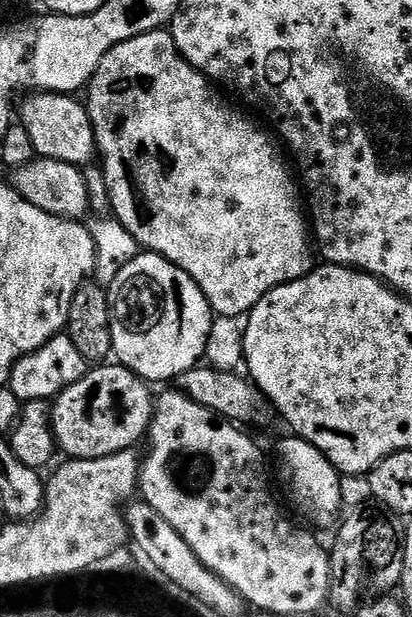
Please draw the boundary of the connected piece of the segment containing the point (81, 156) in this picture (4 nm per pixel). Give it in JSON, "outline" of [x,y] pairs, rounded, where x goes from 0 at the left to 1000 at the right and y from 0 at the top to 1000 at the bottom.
{"outline":[[[90,147],[61,164],[51,177],[51,196],[61,201],[61,216],[80,233],[90,254],[112,254],[150,261],[165,267],[206,271],[231,254],[231,230],[223,204],[216,199],[214,178],[204,169],[184,164],[184,156],[155,151]]]}

